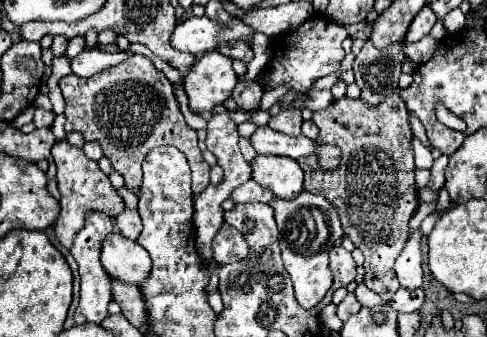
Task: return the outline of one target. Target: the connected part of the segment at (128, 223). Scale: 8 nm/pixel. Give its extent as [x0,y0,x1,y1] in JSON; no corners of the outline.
[113,207,141,239]

